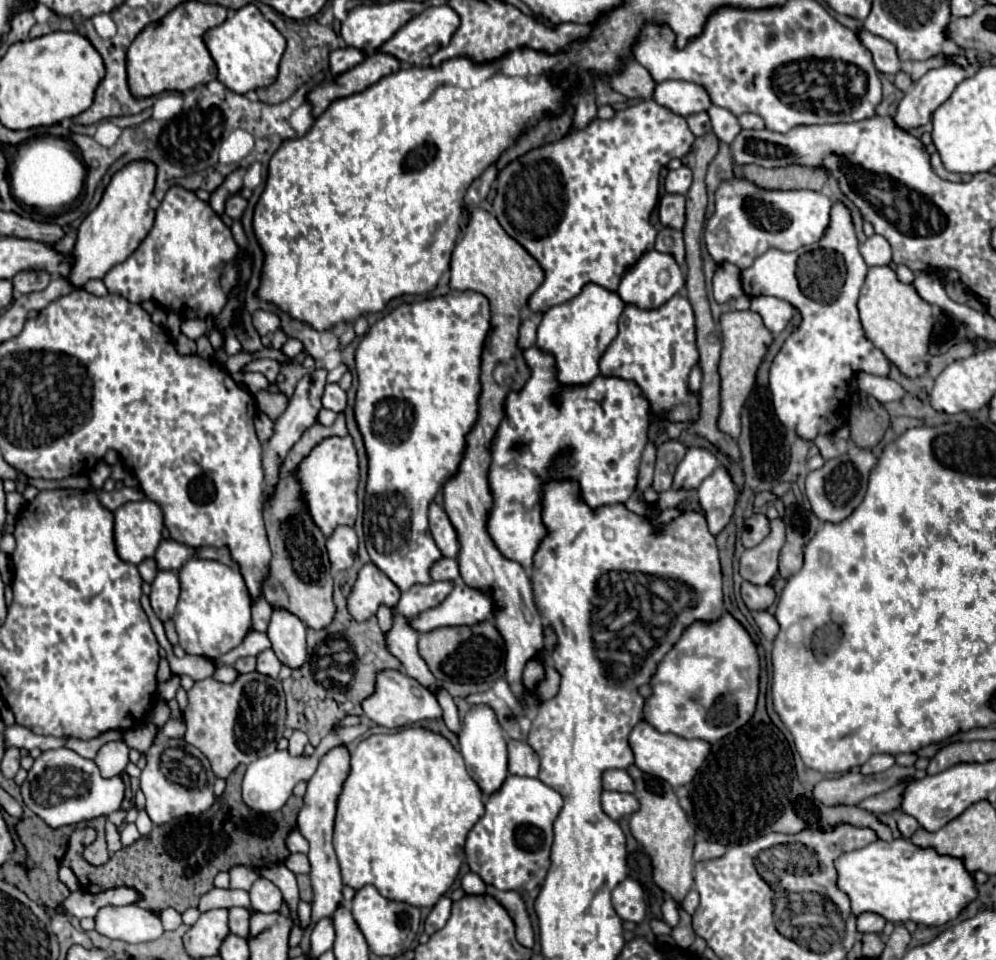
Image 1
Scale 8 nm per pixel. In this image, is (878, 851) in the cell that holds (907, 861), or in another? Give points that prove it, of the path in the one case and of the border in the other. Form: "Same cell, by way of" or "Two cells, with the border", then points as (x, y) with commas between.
Same cell, by way of (906, 862)

